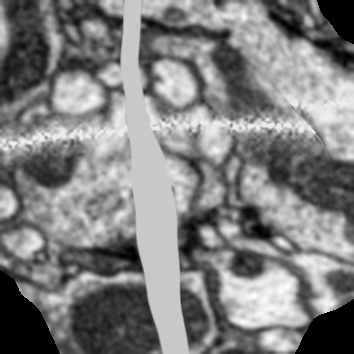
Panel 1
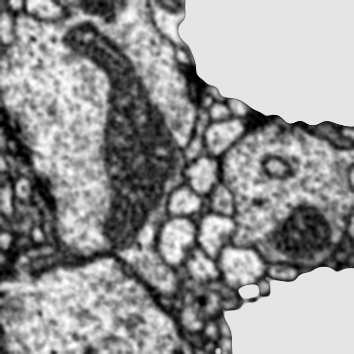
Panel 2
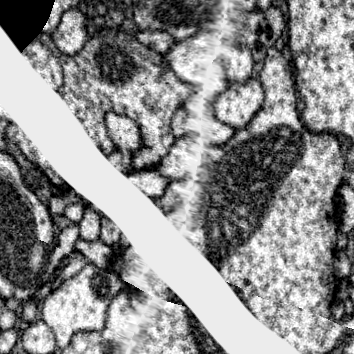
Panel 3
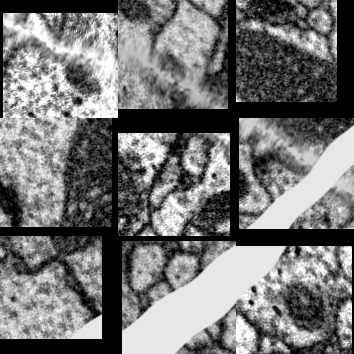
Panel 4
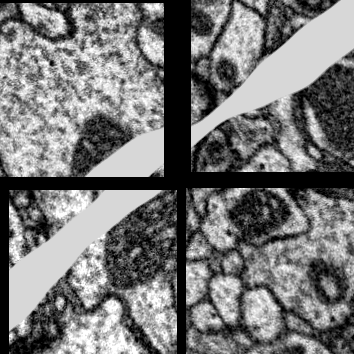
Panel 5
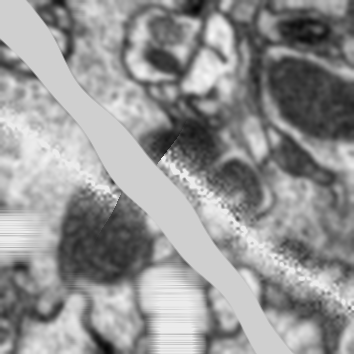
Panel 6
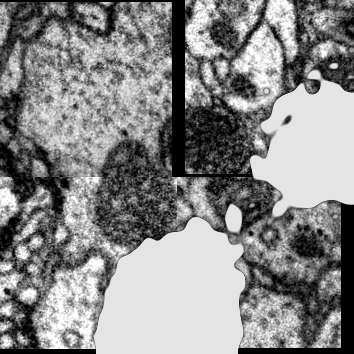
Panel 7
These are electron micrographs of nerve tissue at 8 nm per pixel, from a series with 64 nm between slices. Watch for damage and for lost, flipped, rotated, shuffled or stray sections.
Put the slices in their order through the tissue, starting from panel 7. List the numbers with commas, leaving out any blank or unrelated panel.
7, 6, 5, 4, 3, 2, 1

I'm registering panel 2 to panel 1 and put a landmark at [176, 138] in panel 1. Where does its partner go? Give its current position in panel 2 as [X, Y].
[218, 198]

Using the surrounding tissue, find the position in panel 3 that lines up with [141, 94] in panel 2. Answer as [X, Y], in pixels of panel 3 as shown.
[207, 244]

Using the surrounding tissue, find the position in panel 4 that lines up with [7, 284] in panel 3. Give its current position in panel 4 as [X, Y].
[256, 27]

